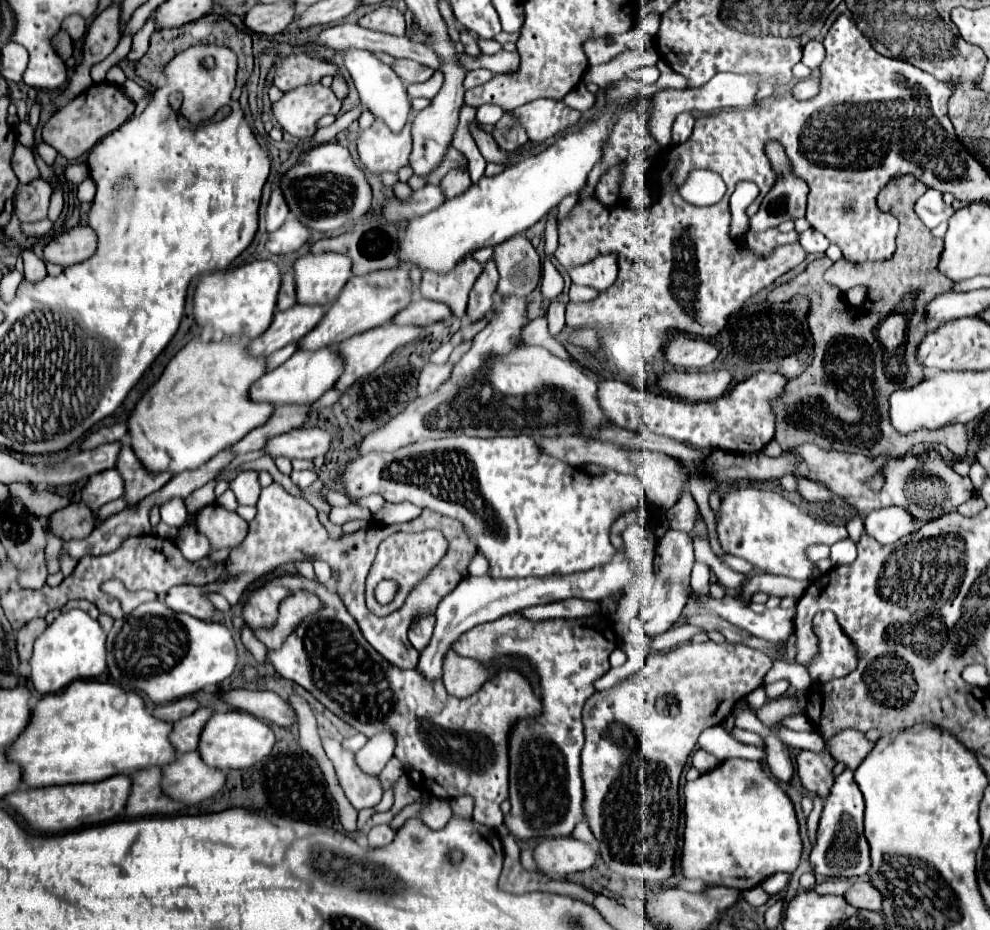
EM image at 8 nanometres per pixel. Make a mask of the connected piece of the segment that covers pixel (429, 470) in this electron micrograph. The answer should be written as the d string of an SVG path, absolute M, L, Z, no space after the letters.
M455 435L455 437L447 437L447 439L417 441L417 443L411 443L409 447L401 447L397 451L371 451L371 455L363 455L357 461L349 463L347 469L343 471L343 475L339 477L339 483L343 487L343 493L347 493L349 497L365 497L365 495L377 493L377 495L385 497L385 501L389 501L389 503L409 501L409 503L419 505L421 509L431 509L431 511L447 515L451 519L459 519L459 523L463 523L463 529L467 531L467 537L475 543L477 551L489 561L487 575L491 579L513 579L513 577L529 577L529 575L545 577L545 575L555 575L555 573L577 573L577 571L585 571L585 569L593 569L593 567L601 567L601 565L611 563L611 559L617 555L617 549L609 543L609 529L617 517L627 513L637 503L637 499L643 499L643 495L645 495L641 483L635 477L621 475L615 471L607 471L603 477L595 477L589 471L585 471L583 467L571 467L571 465L547 455L539 447L539 443L527 435L491 437L491 439L473 439L467 435Z

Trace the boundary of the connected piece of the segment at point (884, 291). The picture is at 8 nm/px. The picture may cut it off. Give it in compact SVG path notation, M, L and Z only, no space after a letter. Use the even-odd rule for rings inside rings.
M895 177L891 179L885 189L877 197L877 207L885 213L891 213L899 219L899 233L897 233L897 249L891 259L887 261L875 261L875 263L863 263L859 267L853 267L851 263L839 259L831 261L827 255L811 261L807 269L797 275L793 281L777 287L771 291L769 301L771 303L783 303L789 301L795 295L805 295L811 299L813 309L821 307L823 311L835 307L833 303L839 301L839 287L843 293L855 285L867 285L869 297L867 301L853 311L853 315L847 317L835 317L835 319L813 319L809 317L809 329L815 339L815 361L813 365L803 371L799 377L791 379L787 383L787 393L783 399L773 403L775 415L777 415L777 431L775 441L783 449L799 447L805 443L815 443L825 449L837 449L847 453L863 453L867 457L877 457L881 453L891 455L905 455L915 445L943 444L955 455L963 457L967 453L967 425L957 423L951 427L942 427L936 430L921 428L909 435L899 435L895 427L891 427L889 419L889 407L887 399L891 391L897 389L897 383L889 379L885 373L883 363L883 347L877 341L875 329L877 325L895 311L895 305L901 301L901 297L909 289L919 289L915 313L909 319L907 325L907 349L905 349L905 365L909 367L903 375L901 387L915 387L915 383L923 381L923 365L919 359L915 359L915 351L923 337L927 335L927 317L923 315L923 307L935 295L947 293L955 287L951 279L947 279L939 269L939 255L943 253L943 239L935 239L931 231L917 219L913 213L915 199L925 193L927 187L911 177Z

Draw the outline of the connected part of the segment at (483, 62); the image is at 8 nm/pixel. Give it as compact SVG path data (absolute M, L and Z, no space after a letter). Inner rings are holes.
M499 51L495 55L481 55L477 59L469 57L469 55L459 55L459 59L463 61L463 67L467 69L477 69L477 67L487 67L494 74L515 72L520 65L520 57L517 51L509 53L509 51Z

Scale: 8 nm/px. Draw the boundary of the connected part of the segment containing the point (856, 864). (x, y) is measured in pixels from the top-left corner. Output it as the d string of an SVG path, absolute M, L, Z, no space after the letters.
M845 769L825 799L823 815L817 829L817 841L811 849L811 867L817 875L823 877L867 877L871 871L871 857L869 857L869 843L863 833L863 795L859 785L853 779L853 771Z

